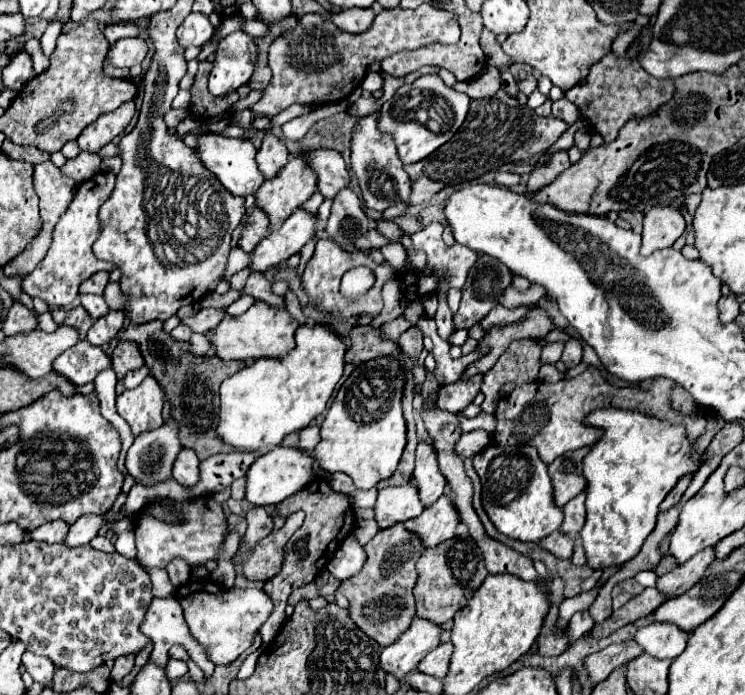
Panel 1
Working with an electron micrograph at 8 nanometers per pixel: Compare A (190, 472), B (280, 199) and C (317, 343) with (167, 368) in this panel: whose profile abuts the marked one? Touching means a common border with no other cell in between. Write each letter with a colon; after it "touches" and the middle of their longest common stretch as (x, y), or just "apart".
A: touches (193, 451)
B: apart
C: touches (218, 410)

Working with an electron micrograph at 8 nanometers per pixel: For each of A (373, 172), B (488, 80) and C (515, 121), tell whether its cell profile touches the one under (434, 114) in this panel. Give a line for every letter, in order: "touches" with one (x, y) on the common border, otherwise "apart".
A: touches (391, 139)
B: touches (462, 92)
C: touches (446, 141)

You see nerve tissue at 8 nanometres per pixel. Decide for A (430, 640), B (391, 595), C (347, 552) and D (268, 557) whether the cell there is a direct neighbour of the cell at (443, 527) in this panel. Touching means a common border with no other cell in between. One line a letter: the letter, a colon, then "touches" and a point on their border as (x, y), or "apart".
A: apart
B: touches (414, 533)
C: apart
D: apart

